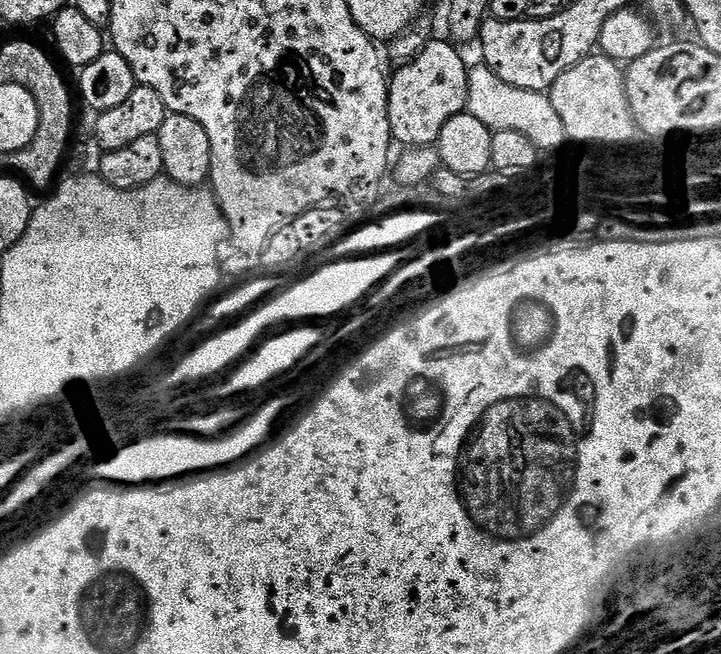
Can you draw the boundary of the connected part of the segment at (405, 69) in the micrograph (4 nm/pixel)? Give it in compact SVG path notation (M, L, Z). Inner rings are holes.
M429 39L413 60L407 60L395 69L396 73L391 73L388 82L390 134L397 145L405 144L405 149L439 145L442 126L468 108L470 64L460 57L461 49L455 43L444 40Z

